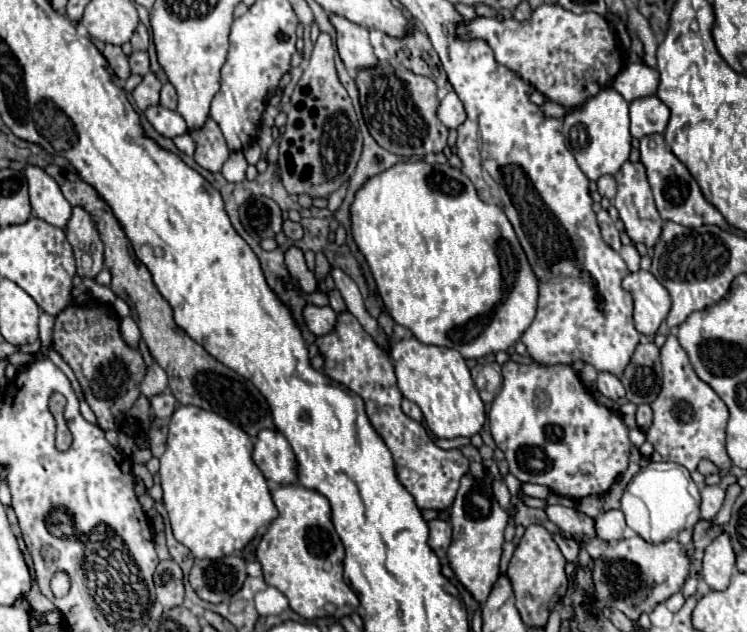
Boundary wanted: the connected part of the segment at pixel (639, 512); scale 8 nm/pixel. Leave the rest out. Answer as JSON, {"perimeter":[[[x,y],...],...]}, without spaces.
{"perimeter":[[[624,492],[624,496],[622,496],[622,508],[620,510],[626,516],[626,524],[636,534],[640,534],[644,540],[650,540],[650,528],[648,528],[644,504],[638,498],[634,498],[630,492]]]}

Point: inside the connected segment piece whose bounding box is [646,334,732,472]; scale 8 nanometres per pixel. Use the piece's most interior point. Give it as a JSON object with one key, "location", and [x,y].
{"location":[690,420]}

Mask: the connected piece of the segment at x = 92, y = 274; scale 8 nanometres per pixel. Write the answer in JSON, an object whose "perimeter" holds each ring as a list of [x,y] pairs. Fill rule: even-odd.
{"perimeter":[[[74,208],[68,228],[66,228],[66,238],[74,250],[78,276],[80,278],[96,278],[96,274],[104,268],[102,240],[100,240],[98,230],[86,210]]]}

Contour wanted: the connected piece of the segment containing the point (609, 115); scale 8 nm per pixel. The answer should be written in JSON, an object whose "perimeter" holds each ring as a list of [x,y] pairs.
{"perimeter":[[[602,88],[598,96],[592,96],[578,108],[570,108],[564,116],[564,134],[570,144],[568,148],[574,154],[580,170],[590,180],[598,180],[604,174],[616,174],[628,160],[632,140],[628,128],[628,102],[614,88]]]}

